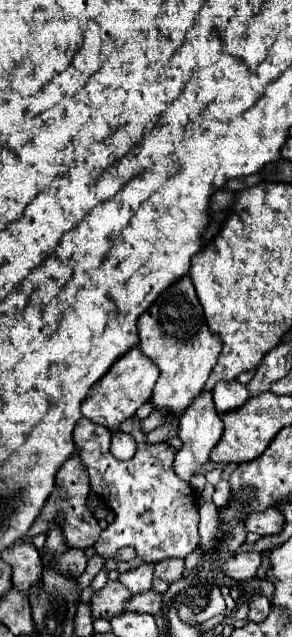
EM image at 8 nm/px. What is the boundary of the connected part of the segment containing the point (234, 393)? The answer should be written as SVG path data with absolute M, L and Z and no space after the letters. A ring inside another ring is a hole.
M232 379L232 381L218 381L214 385L214 389L212 389L212 395L214 395L214 405L216 405L218 413L236 409L236 407L240 407L242 403L246 403L250 399L248 387L238 383L236 379Z

